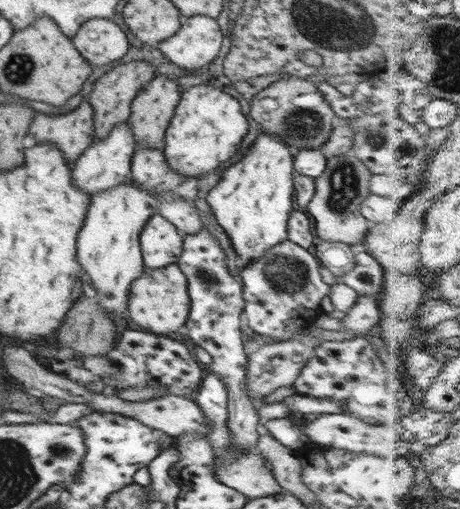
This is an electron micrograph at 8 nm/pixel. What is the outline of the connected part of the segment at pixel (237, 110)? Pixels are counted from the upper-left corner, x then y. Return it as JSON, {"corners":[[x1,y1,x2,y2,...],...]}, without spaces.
{"corners":[[192,86,180,93,175,116,167,127,160,149,174,172,185,178,200,179,215,172,221,164,233,160,243,138,247,137,248,126,239,100,222,88]]}

